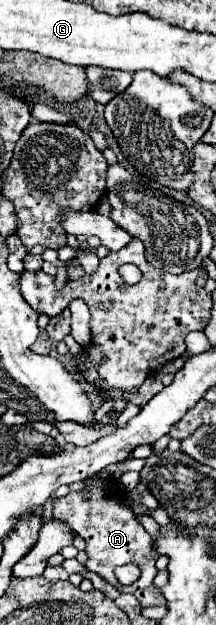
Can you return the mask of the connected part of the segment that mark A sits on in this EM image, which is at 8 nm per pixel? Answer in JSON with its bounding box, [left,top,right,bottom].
[54,480,166,606]

